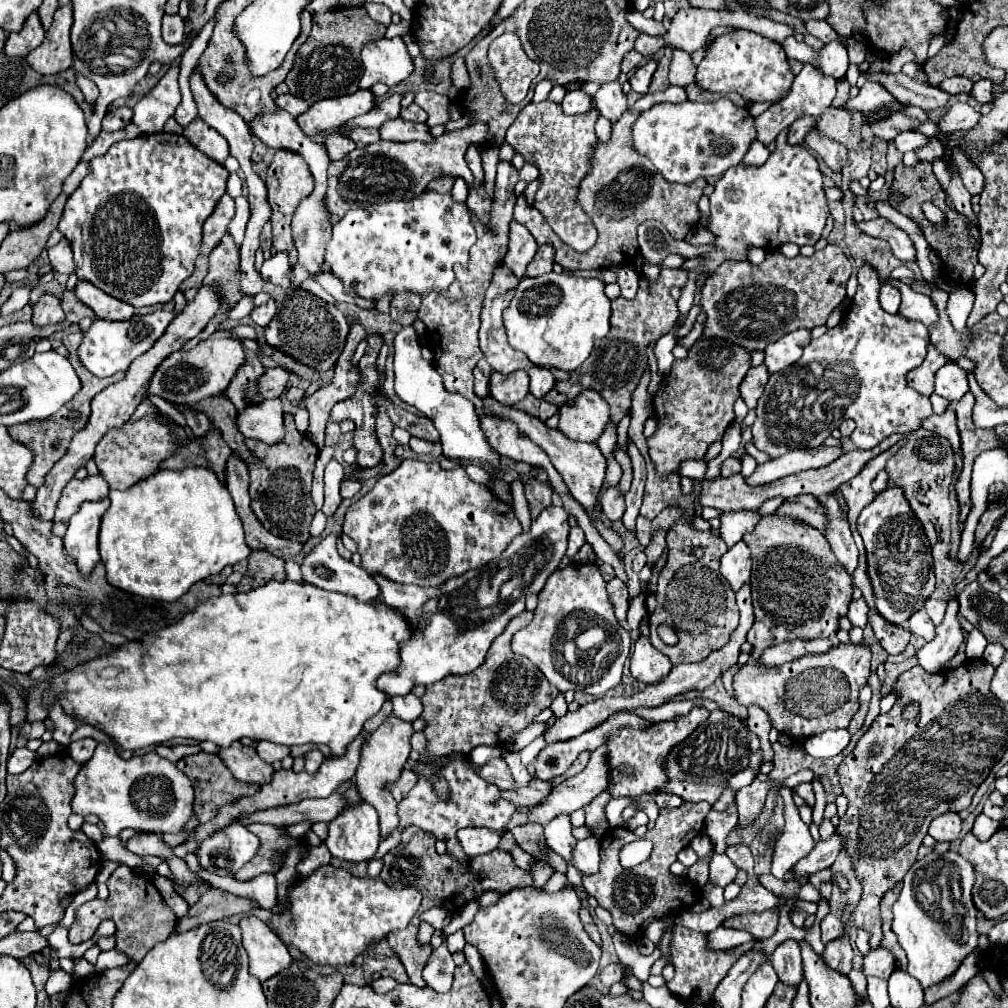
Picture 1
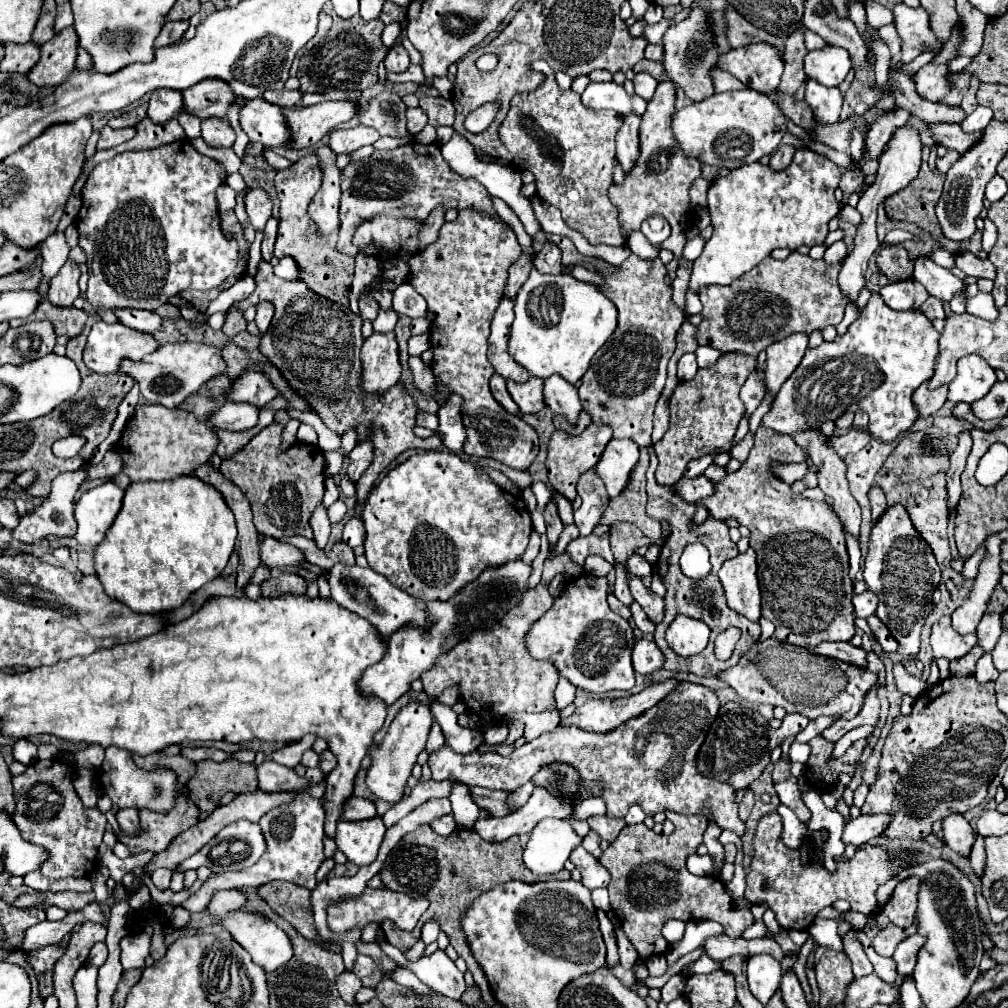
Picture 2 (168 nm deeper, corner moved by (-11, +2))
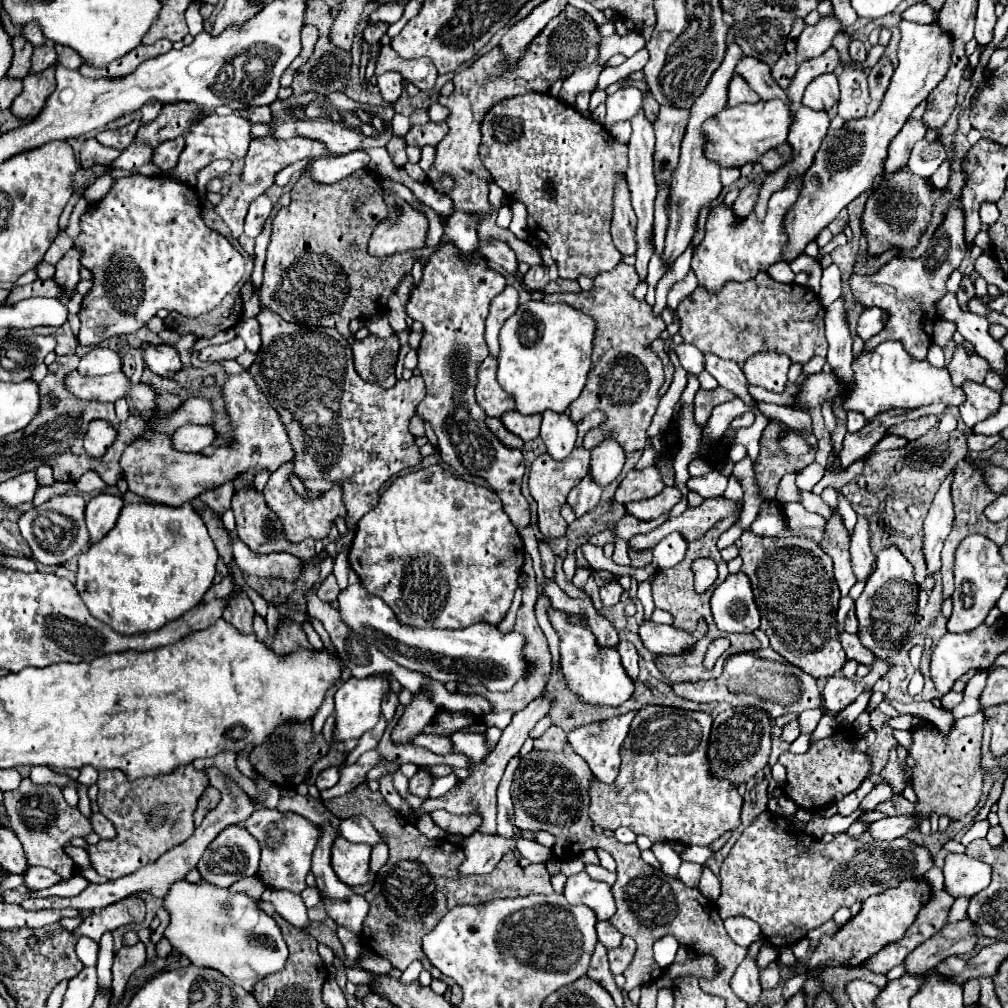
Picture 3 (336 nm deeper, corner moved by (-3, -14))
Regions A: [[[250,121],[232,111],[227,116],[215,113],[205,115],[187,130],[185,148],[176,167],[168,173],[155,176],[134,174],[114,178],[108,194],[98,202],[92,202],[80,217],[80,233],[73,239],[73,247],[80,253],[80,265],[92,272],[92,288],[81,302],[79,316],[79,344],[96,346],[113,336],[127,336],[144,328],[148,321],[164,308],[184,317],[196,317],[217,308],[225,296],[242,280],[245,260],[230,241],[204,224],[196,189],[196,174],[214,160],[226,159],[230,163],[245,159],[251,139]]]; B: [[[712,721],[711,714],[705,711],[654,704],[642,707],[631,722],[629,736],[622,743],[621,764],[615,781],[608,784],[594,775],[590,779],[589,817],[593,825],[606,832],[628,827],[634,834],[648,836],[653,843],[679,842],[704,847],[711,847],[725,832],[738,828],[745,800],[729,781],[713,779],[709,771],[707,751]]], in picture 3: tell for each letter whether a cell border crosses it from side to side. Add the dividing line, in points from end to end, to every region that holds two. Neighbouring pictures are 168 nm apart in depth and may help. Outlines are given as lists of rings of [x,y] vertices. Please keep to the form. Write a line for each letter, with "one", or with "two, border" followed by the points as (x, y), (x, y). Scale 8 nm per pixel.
A: two, border (167, 173), (172, 173), (180, 180), (189, 181), (195, 186)
B: one

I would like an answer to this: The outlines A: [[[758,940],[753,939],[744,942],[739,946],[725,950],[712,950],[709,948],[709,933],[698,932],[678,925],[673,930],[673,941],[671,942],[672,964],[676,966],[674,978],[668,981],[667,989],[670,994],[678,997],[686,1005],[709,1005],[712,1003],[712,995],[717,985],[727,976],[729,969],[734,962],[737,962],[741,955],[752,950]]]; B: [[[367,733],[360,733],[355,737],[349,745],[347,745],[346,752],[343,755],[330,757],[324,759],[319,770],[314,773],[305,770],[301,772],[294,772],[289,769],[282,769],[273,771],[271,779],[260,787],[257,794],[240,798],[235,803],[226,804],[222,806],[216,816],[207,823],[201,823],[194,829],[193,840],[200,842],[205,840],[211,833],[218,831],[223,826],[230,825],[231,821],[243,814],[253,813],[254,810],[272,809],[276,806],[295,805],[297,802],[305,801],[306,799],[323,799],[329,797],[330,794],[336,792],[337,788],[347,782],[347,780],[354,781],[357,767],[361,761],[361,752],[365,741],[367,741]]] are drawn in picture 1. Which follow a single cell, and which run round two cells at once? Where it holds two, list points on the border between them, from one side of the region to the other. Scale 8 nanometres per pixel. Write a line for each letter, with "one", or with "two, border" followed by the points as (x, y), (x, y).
A: one
B: one

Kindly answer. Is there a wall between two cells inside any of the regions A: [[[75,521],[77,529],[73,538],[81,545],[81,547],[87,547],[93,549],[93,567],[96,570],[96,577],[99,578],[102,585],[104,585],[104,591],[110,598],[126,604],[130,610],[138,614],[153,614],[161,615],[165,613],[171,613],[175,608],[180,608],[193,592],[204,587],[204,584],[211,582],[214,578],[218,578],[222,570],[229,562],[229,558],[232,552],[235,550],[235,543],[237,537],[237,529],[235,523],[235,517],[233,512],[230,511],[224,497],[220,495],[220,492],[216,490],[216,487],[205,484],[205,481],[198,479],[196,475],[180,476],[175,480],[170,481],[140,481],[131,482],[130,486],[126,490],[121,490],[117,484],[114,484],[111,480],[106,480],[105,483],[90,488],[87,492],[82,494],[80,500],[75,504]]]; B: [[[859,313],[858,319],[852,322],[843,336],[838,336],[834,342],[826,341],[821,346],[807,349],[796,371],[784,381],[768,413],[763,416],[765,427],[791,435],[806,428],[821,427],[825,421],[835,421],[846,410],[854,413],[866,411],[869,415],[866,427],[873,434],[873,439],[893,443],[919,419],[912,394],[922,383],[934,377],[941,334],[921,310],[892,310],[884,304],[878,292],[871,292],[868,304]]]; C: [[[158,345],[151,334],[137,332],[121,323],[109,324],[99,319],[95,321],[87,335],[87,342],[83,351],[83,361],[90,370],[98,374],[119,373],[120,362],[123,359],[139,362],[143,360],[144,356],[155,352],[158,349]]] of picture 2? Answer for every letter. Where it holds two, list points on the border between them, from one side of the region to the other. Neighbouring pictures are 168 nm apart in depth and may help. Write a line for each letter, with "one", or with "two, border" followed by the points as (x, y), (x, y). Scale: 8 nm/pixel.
A: two, border (125, 491), (119, 512), (101, 541), (93, 549)
B: one
C: one

